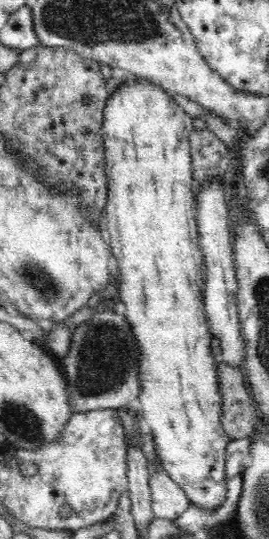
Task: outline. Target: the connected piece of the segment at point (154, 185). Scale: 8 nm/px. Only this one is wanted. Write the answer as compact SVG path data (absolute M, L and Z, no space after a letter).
M131 76L127 78L109 96L105 110L103 110L103 140L105 145L105 168L108 176L108 201L106 204L108 234L110 234L111 252L114 254L118 264L118 271L121 273L120 286L118 288L120 300L126 306L125 316L129 323L133 338L139 346L139 381L141 381L141 392L139 392L139 402L143 409L143 423L147 430L153 434L156 453L160 460L160 466L174 482L187 494L189 501L195 506L200 506L205 510L217 510L227 500L227 475L225 475L225 450L232 442L223 429L221 416L223 415L223 400L220 392L217 360L211 351L211 340L213 335L209 331L209 321L205 315L205 305L203 304L203 294L205 281L203 251L199 248L199 231L197 226L194 192L194 178L191 148L189 142L190 132L193 128L194 118L189 116L181 104L170 98L167 91L144 78Z

